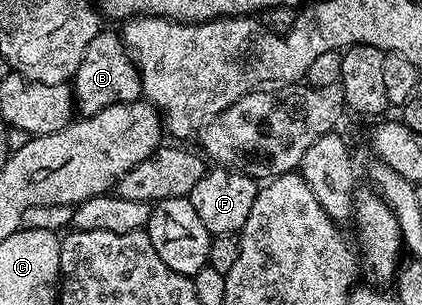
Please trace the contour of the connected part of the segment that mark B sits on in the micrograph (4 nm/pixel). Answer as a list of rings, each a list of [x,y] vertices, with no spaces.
[[[102,28],[96,36],[92,36],[88,48],[84,48],[80,68],[76,68],[74,73],[72,89],[77,113],[82,116],[100,112],[112,104],[137,102],[142,98],[142,77],[122,42],[121,33],[114,31],[113,34],[112,31]]]

